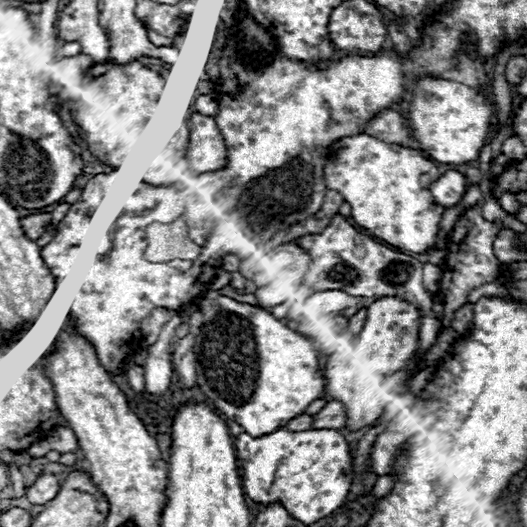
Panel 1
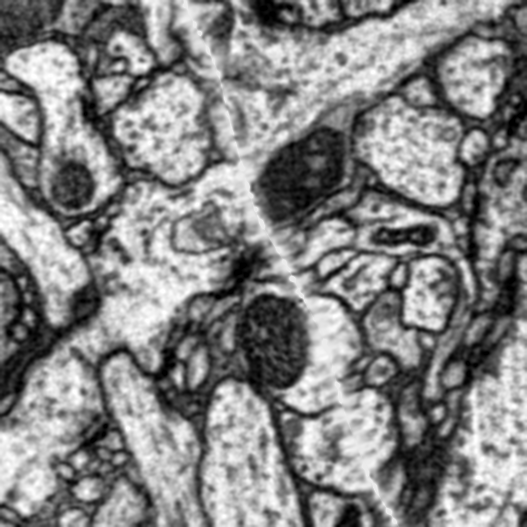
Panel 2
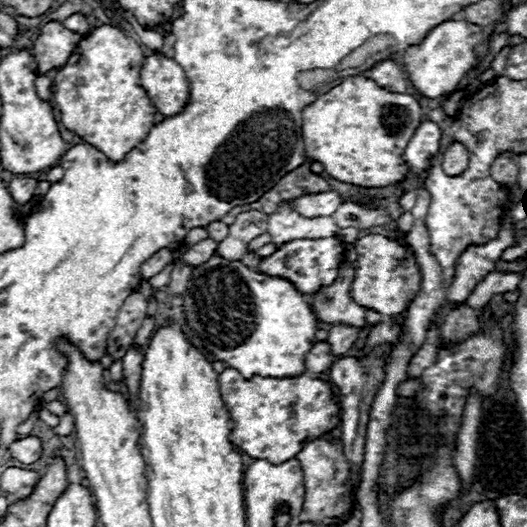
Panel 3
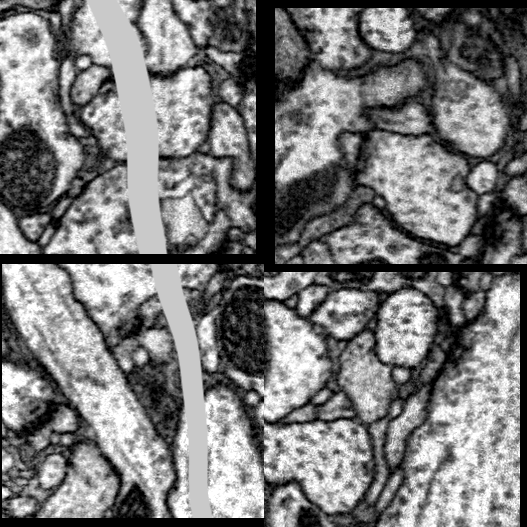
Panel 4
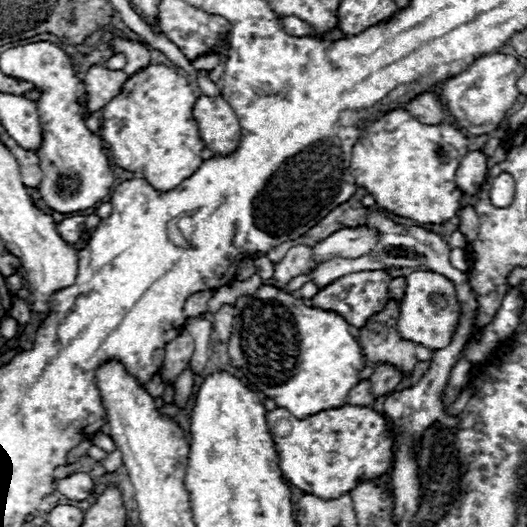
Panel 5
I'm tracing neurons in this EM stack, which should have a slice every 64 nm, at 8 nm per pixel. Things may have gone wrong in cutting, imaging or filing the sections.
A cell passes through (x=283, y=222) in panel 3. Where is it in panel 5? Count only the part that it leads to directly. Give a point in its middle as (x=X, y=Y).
(x=330, y=270)

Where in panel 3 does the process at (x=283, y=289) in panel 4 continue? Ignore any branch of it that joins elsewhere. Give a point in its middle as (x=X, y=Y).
(x=319, y=206)

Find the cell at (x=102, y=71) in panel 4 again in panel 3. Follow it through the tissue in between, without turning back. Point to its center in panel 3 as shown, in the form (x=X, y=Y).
(x=56, y=44)

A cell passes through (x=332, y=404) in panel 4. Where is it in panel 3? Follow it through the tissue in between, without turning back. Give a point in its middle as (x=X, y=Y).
(x=341, y=338)

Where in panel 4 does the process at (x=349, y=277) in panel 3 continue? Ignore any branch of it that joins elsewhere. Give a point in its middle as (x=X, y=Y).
(x=370, y=388)

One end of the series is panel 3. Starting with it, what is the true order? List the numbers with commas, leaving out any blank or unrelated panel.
3, 5, 2, 1, 4

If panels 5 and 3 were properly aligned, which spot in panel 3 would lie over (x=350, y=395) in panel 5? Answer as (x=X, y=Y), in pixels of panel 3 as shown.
(x=301, y=360)

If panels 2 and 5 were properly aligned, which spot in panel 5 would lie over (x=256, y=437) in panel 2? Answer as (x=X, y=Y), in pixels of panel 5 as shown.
(x=246, y=437)

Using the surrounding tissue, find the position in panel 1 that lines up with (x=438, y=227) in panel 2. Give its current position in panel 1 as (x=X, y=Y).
(x=406, y=269)

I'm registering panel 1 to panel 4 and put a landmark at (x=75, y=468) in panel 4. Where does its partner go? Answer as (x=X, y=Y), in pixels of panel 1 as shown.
(x=68, y=486)

